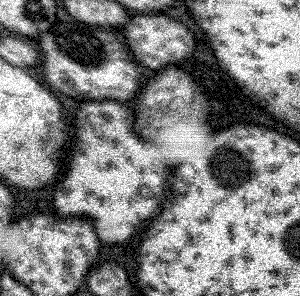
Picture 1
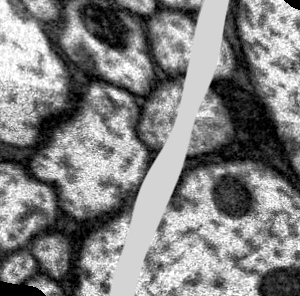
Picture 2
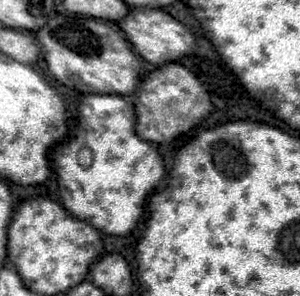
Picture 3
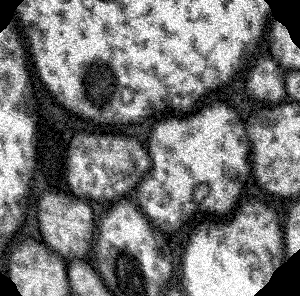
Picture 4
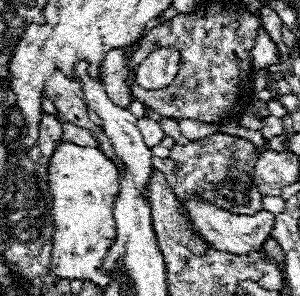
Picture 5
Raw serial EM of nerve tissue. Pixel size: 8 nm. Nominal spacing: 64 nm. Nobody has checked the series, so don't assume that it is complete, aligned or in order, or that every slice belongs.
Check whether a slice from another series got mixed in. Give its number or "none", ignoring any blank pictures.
5

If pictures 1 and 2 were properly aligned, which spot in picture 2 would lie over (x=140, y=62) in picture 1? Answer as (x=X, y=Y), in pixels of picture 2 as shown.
(x=156, y=61)

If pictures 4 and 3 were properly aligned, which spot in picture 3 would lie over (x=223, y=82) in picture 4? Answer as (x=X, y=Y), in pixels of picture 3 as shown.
(x=141, y=244)

